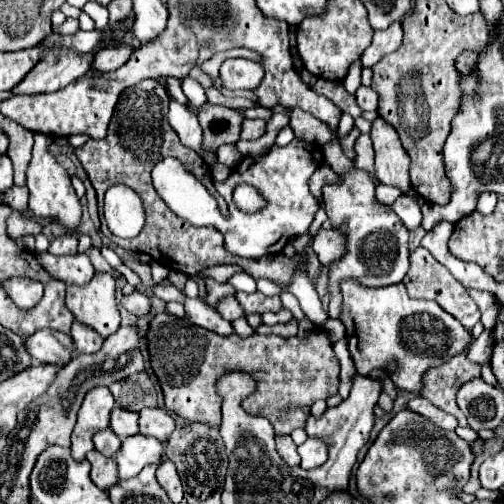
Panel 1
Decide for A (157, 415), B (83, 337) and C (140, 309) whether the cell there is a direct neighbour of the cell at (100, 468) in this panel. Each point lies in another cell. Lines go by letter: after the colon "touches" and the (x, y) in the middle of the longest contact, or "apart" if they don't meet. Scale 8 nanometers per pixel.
A: apart
B: apart
C: apart

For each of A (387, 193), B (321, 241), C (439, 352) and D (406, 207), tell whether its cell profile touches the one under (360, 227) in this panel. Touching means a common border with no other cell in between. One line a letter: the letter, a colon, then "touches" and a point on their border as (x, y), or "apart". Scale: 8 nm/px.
A: touches (378, 201)
B: touches (345, 243)
C: touches (363, 285)
D: touches (399, 219)

